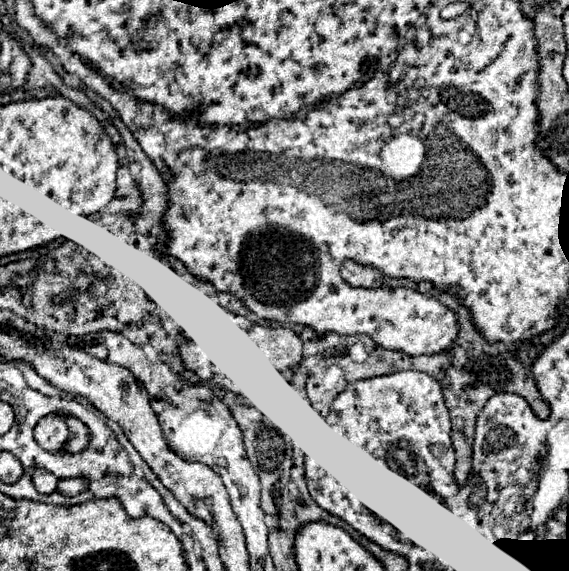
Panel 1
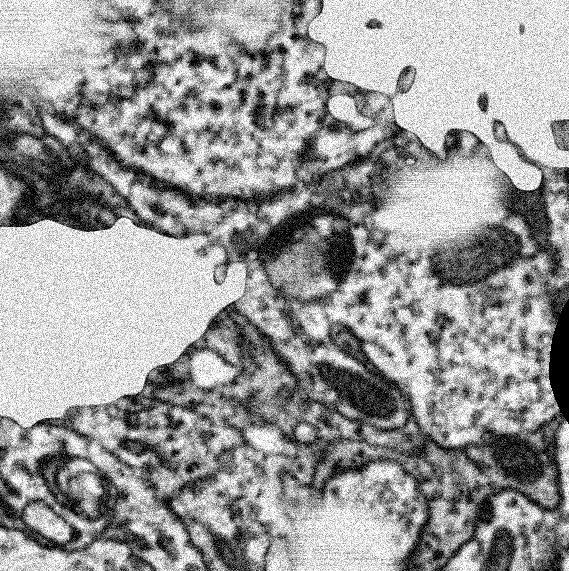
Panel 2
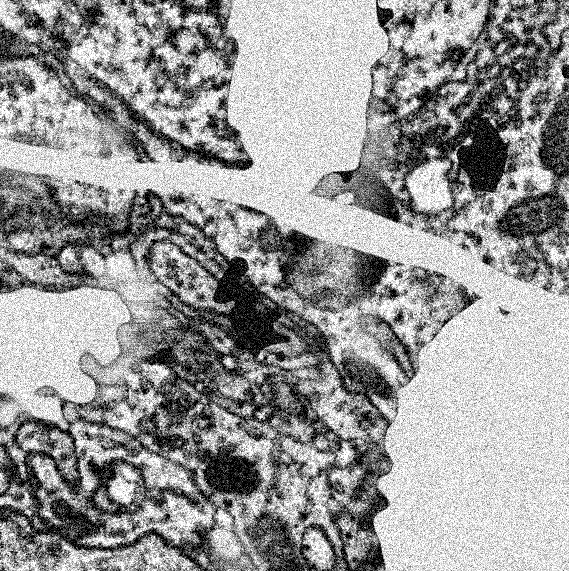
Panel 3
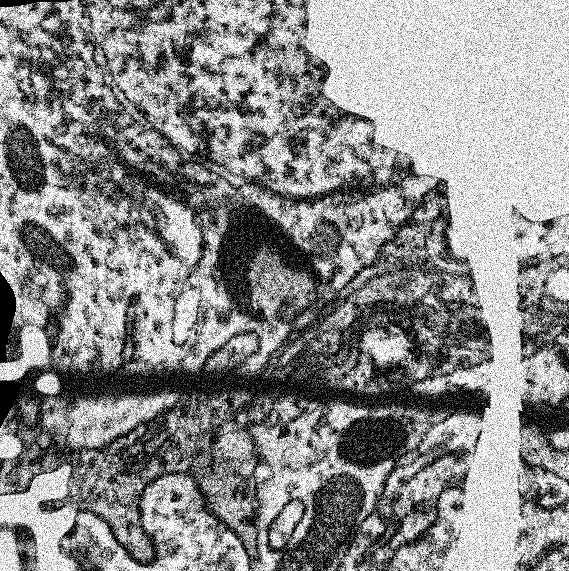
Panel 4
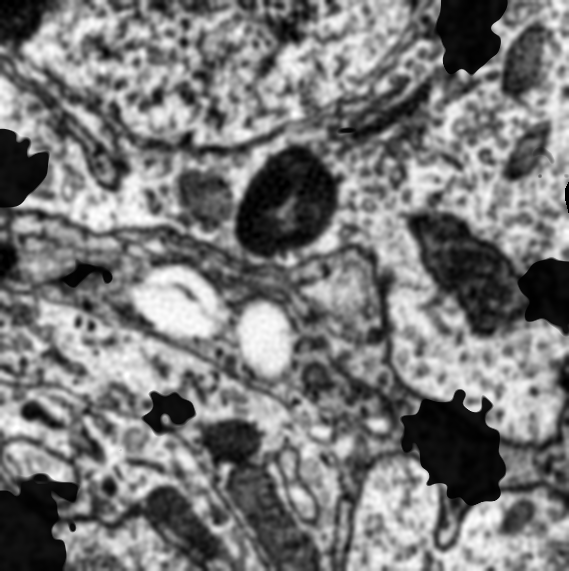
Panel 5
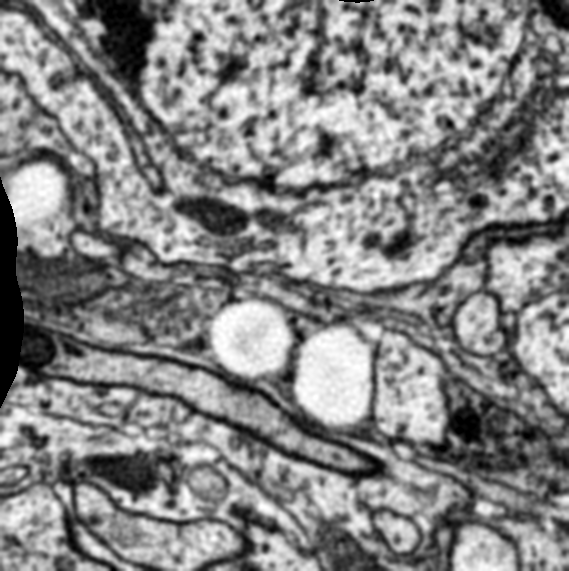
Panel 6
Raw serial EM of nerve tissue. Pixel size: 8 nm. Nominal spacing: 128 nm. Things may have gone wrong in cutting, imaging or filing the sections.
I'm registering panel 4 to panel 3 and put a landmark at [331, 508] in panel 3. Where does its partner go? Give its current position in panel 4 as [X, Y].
[279, 478]

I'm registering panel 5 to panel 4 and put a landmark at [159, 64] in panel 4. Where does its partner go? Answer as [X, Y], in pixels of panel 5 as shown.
[365, 9]

